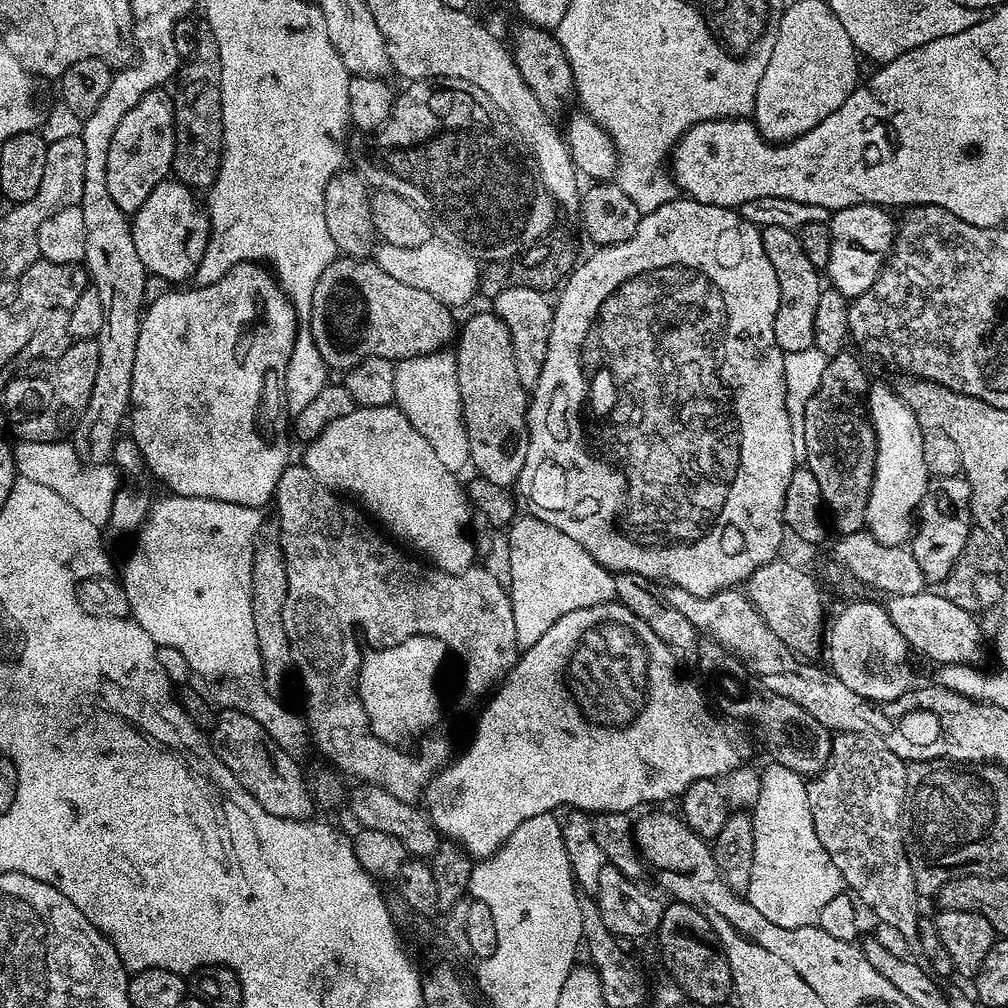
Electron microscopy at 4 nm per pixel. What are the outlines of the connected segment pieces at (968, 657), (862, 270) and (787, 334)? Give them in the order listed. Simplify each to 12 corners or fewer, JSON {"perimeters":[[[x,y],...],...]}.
{"perimeters":[[[939,591],[888,596],[890,622],[936,666],[979,665],[984,632]],[[879,204],[832,212],[826,280],[866,294],[896,224]],[[784,224],[760,228],[778,278],[774,342],[806,350],[822,276]]]}

